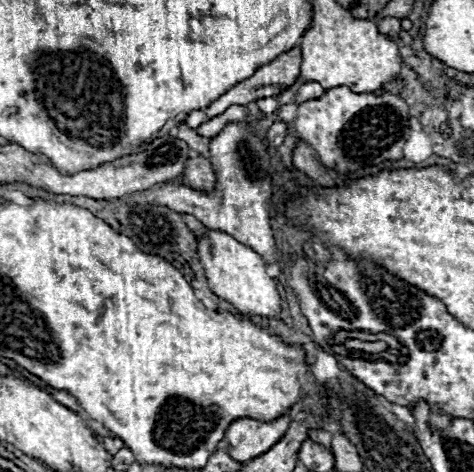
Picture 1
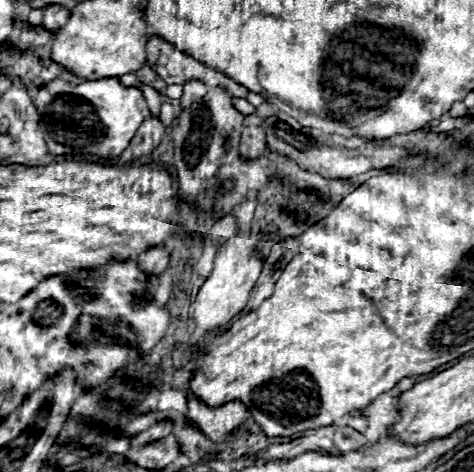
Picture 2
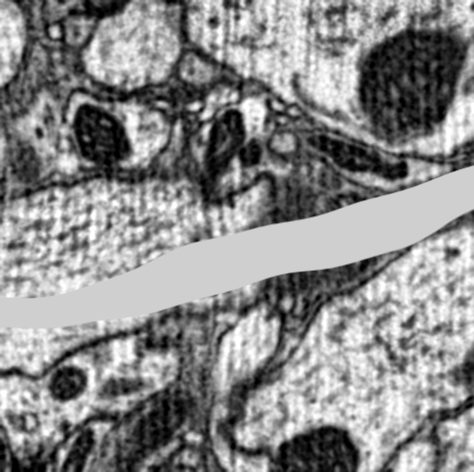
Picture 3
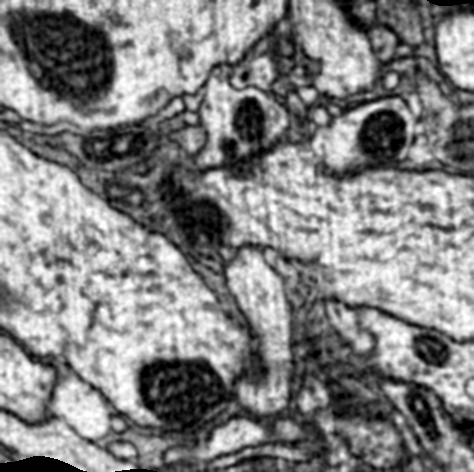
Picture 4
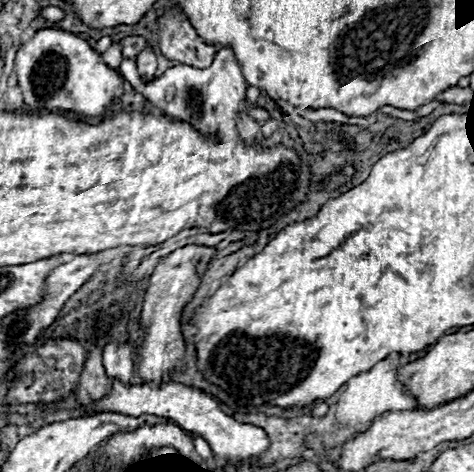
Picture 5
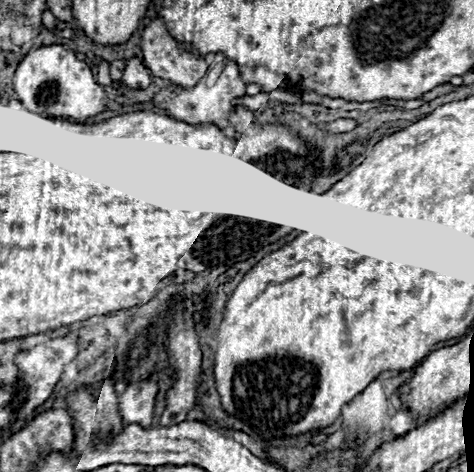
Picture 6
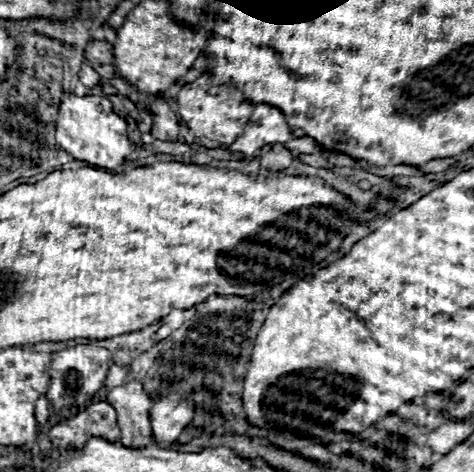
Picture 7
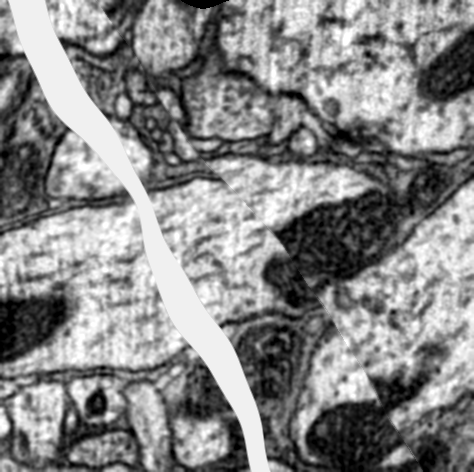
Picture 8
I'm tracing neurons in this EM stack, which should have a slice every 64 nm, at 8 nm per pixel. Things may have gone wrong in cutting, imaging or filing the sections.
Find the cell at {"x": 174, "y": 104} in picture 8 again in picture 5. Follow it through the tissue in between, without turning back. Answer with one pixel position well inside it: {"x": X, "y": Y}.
{"x": 147, "y": 63}

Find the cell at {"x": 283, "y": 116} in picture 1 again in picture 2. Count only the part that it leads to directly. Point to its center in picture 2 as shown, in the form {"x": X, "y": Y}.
{"x": 154, "y": 98}

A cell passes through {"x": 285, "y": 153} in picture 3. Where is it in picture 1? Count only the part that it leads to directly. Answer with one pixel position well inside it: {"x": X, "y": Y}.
{"x": 199, "y": 176}

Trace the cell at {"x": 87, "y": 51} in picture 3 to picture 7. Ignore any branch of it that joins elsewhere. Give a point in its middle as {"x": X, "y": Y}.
{"x": 156, "y": 50}

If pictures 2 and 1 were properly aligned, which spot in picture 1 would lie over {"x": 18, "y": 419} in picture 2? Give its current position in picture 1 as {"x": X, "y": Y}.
{"x": 453, "y": 420}

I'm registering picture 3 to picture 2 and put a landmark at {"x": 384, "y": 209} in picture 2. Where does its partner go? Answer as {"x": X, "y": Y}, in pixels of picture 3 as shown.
{"x": 429, "y": 274}

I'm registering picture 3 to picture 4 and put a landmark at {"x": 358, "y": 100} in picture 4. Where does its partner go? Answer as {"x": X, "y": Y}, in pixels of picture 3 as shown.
{"x": 114, "y": 90}

